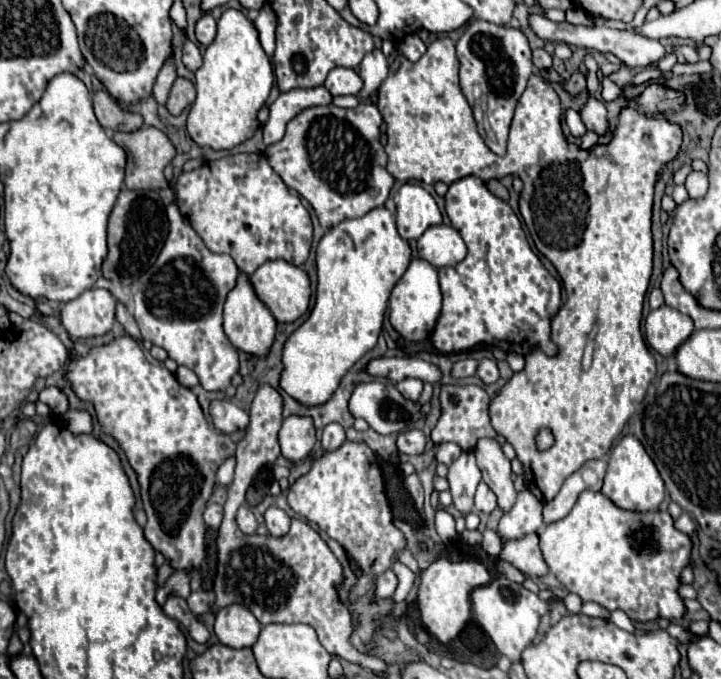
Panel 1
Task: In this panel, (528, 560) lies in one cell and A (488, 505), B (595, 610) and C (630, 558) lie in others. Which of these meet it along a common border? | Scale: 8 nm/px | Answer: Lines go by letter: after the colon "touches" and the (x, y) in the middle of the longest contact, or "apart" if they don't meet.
A: apart
B: apart
C: touches (542, 554)

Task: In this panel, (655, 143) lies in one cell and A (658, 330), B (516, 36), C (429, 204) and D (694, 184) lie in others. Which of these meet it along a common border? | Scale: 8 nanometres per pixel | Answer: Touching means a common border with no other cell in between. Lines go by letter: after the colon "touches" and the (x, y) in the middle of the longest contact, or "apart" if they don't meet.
A: touches (647, 343)
B: touches (472, 112)
C: touches (414, 181)
D: apart

